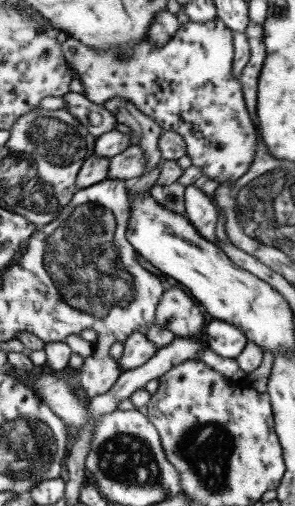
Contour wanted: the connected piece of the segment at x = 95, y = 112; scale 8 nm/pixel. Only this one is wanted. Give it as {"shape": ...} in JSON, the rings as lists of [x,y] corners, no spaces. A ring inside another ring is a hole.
{"shape":[[[70,91],[63,94],[62,99],[65,106],[61,109],[67,111],[69,115],[73,115],[79,121],[79,125],[86,127],[93,137],[99,137],[99,135],[114,129],[115,117],[103,105],[95,105],[83,94],[76,95]]]}

